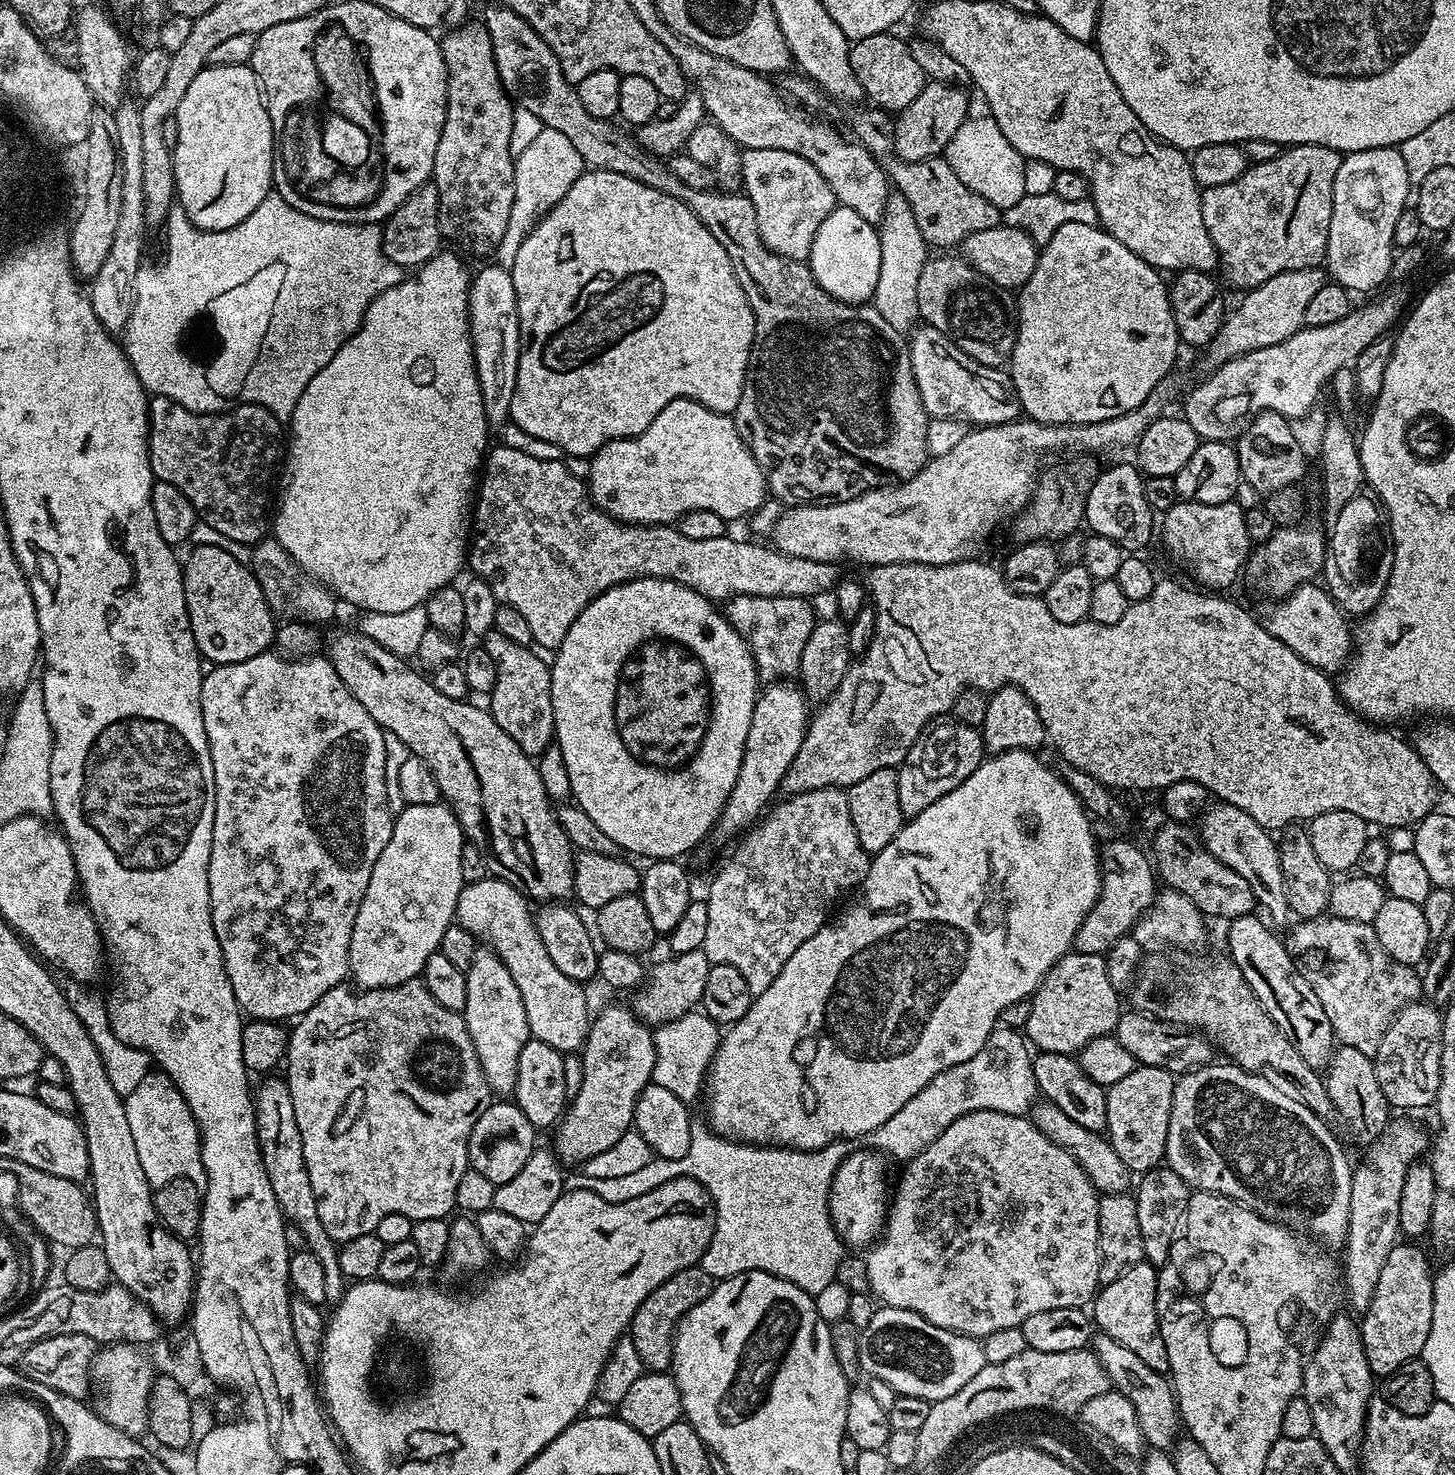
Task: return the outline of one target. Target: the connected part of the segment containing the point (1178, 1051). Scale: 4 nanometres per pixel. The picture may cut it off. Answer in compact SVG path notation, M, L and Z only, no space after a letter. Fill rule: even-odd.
M1139 1010L1121 1011L1116 1031L1116 1040L1134 1054L1137 1065L1145 1064L1155 1068L1164 1068L1173 1074L1191 1072L1194 1068L1201 1068L1203 1064L1213 1059L1214 1048L1199 1031L1189 1030L1178 1024L1171 1024L1161 1020L1159 1016L1150 1016Z

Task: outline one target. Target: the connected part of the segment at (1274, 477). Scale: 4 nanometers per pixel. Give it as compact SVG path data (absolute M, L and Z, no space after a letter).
M1277 411L1257 413L1240 434L1235 445L1238 454L1241 479L1267 496L1278 489L1293 487L1303 478L1308 458L1295 441L1289 419Z

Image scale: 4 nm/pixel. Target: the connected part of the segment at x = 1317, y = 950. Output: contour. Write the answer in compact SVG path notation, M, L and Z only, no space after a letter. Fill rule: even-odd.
M1331 914L1314 920L1300 920L1293 926L1292 937L1287 937L1286 943L1289 952L1300 965L1306 982L1310 982L1314 994L1318 994L1318 1002L1322 1002L1322 1010L1326 1010L1326 1018L1330 1018L1332 1033L1345 1048L1362 1050L1362 1054L1375 1057L1396 1015L1408 1004L1417 1003L1421 999L1421 973L1413 965L1398 962L1386 954L1372 924L1347 921L1346 918Z

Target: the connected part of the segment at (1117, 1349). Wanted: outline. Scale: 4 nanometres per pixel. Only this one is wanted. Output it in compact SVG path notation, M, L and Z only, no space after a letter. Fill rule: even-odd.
M1093 1335L1090 1348L1096 1353L1098 1362L1102 1362L1111 1387L1126 1398L1130 1398L1130 1402L1138 1414L1145 1441L1156 1450L1171 1449L1181 1435L1179 1432L1182 1432L1182 1421L1180 1410L1176 1407L1176 1394L1172 1391L1169 1377L1165 1373L1150 1370L1150 1366L1146 1366L1146 1362L1140 1361L1131 1350L1126 1350L1126 1346L1114 1342L1114 1338L1109 1336Z

